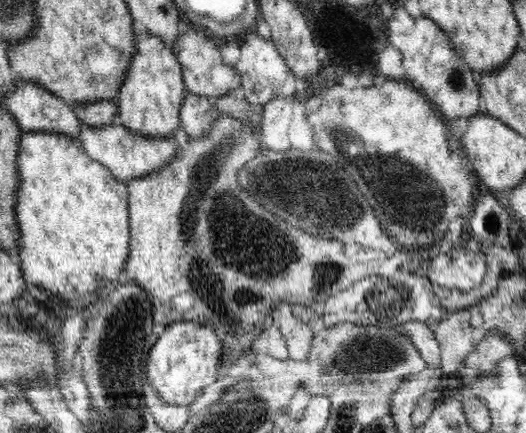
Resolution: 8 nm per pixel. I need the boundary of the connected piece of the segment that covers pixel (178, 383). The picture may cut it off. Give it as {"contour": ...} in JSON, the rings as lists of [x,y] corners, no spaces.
{"contour":[[[173,321],[165,326],[149,353],[147,380],[165,402],[189,406],[207,385],[218,380],[222,349],[212,325],[202,321]]]}

